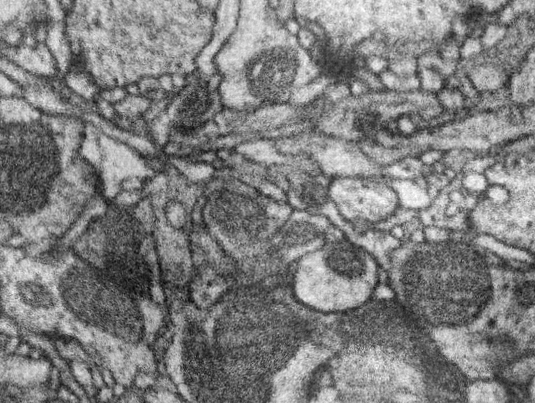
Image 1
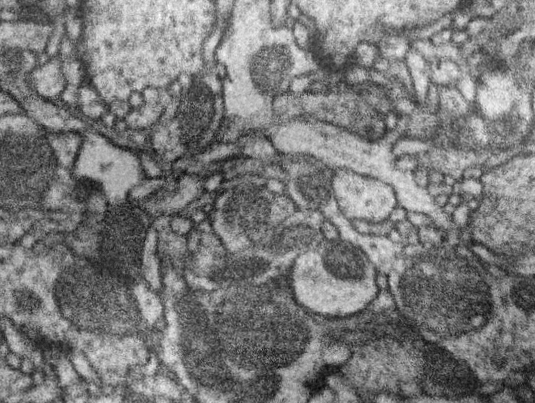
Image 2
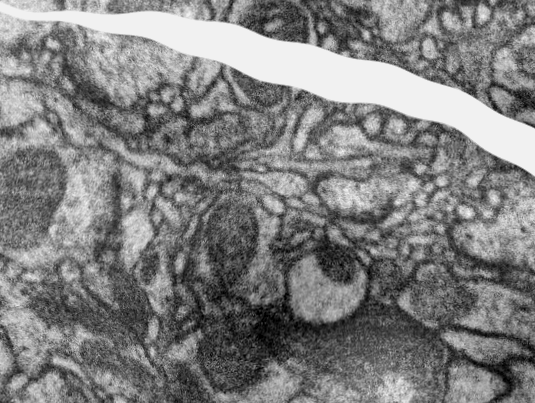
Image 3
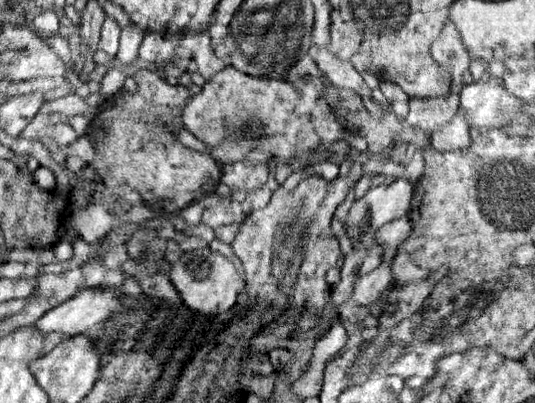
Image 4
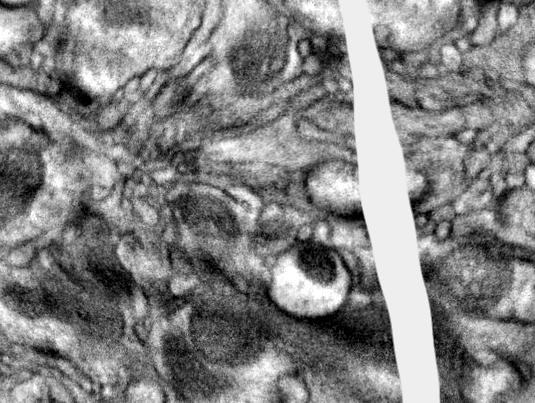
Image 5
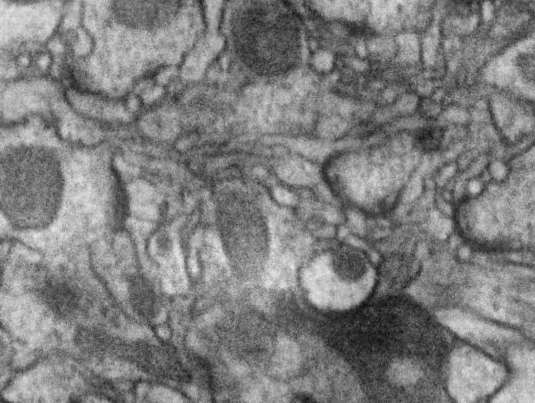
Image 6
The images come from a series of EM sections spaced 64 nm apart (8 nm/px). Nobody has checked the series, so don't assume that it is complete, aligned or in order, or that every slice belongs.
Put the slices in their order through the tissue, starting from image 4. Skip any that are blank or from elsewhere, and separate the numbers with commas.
4, 6, 3, 5, 1, 2

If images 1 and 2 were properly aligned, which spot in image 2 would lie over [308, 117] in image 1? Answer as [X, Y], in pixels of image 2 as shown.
[308, 106]

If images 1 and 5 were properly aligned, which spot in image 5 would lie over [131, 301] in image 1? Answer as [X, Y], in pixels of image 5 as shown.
[110, 299]

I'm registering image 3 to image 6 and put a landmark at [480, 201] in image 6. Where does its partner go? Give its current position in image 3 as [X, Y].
[474, 223]

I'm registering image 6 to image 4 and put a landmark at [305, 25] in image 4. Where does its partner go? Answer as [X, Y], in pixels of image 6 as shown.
[229, 18]

